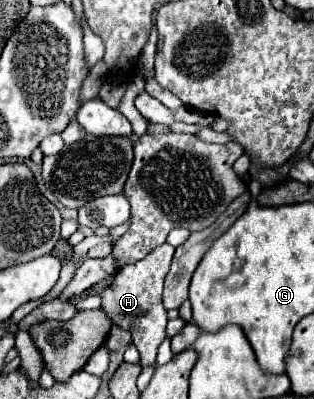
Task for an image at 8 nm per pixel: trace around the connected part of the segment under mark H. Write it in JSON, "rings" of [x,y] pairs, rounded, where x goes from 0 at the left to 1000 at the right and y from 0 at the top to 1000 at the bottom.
{"rings":[[[513,612],[506,622],[487,622],[455,652],[430,662],[392,667],[373,687],[360,712],[322,732],[328,762],[322,772],[354,792],[366,812],[385,822],[411,822],[424,842],[424,862],[436,867],[449,887],[449,917],[494,912],[500,872],[525,852],[525,817],[532,817],[532,777],[519,772],[513,737],[519,737],[519,702],[538,682],[538,662],[551,652],[557,622],[545,612]]]}

